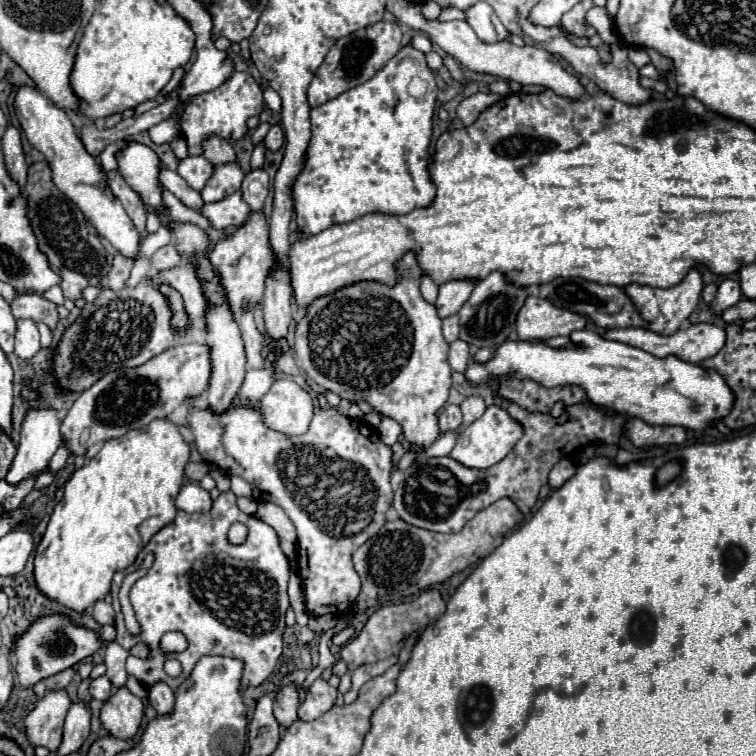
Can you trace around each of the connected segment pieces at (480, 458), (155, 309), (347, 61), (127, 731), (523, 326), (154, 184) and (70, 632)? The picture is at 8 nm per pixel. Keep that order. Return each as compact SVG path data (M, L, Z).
M490 405L490 407L486 407L486 411L480 419L476 419L472 425L468 425L466 429L460 431L456 447L452 449L450 455L456 461L460 461L462 465L468 465L474 469L488 469L510 453L510 449L516 445L516 441L522 437L522 433L524 433L522 425L516 419L512 419L506 409L502 409L498 405Z
M188 261L176 269L160 271L156 275L146 277L134 289L104 289L100 297L94 303L88 303L82 309L82 315L66 329L62 343L54 353L54 375L62 389L80 393L94 385L104 373L110 373L118 367L142 365L184 337L180 333L172 333L172 311L168 309L166 297L158 291L160 283L168 283L182 293L184 307L190 317L188 331L192 331L194 327L206 329L204 313L208 309L208 301L204 299L202 285L196 277L196 267Z
M378 21L370 27L364 27L360 31L354 31L348 37L338 39L332 49L328 51L324 63L318 67L310 87L308 87L308 103L310 107L322 105L334 97L338 97L340 93L372 79L400 49L400 41L402 41L402 31L400 25L394 21Z
M126 687L116 689L116 693L104 703L100 711L100 721L112 737L132 739L144 717L144 703L132 695Z
M530 295L516 319L516 333L522 341L538 341L564 335L586 327L586 317L568 309L554 307L548 299Z
M128 141L126 147L116 153L116 159L118 159L118 171L124 177L124 181L142 197L148 209L162 215L164 187L158 179L160 173L158 155L150 147L138 141Z
M48 615L42 617L38 621L34 621L30 625L30 629L18 637L18 641L14 643L14 671L18 677L18 683L22 687L32 687L38 681L56 675L72 665L76 665L78 661L94 655L102 641L114 641L116 637L116 629L114 625L106 625L100 629L100 633L88 631L84 627L76 627L70 623L70 619L66 615Z

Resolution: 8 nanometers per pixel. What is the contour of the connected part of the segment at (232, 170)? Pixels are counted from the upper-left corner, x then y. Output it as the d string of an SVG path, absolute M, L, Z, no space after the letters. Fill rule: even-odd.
M238 163L218 165L218 167L214 167L214 175L208 179L206 187L202 189L202 199L206 203L222 201L224 197L228 197L240 189L242 179L244 179L244 171L240 169Z

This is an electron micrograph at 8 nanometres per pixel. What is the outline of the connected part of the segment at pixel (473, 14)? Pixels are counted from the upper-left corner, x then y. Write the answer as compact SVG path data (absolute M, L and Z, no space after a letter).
M476 3L472 9L468 9L466 21L484 43L498 43L510 35L510 31L502 25L502 21L488 3Z

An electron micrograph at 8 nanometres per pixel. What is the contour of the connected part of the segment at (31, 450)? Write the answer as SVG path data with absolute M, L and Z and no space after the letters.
M32 407L26 411L20 429L18 453L6 475L8 483L20 483L22 479L42 473L48 467L52 455L62 443L62 421L56 413L58 411L50 407Z

